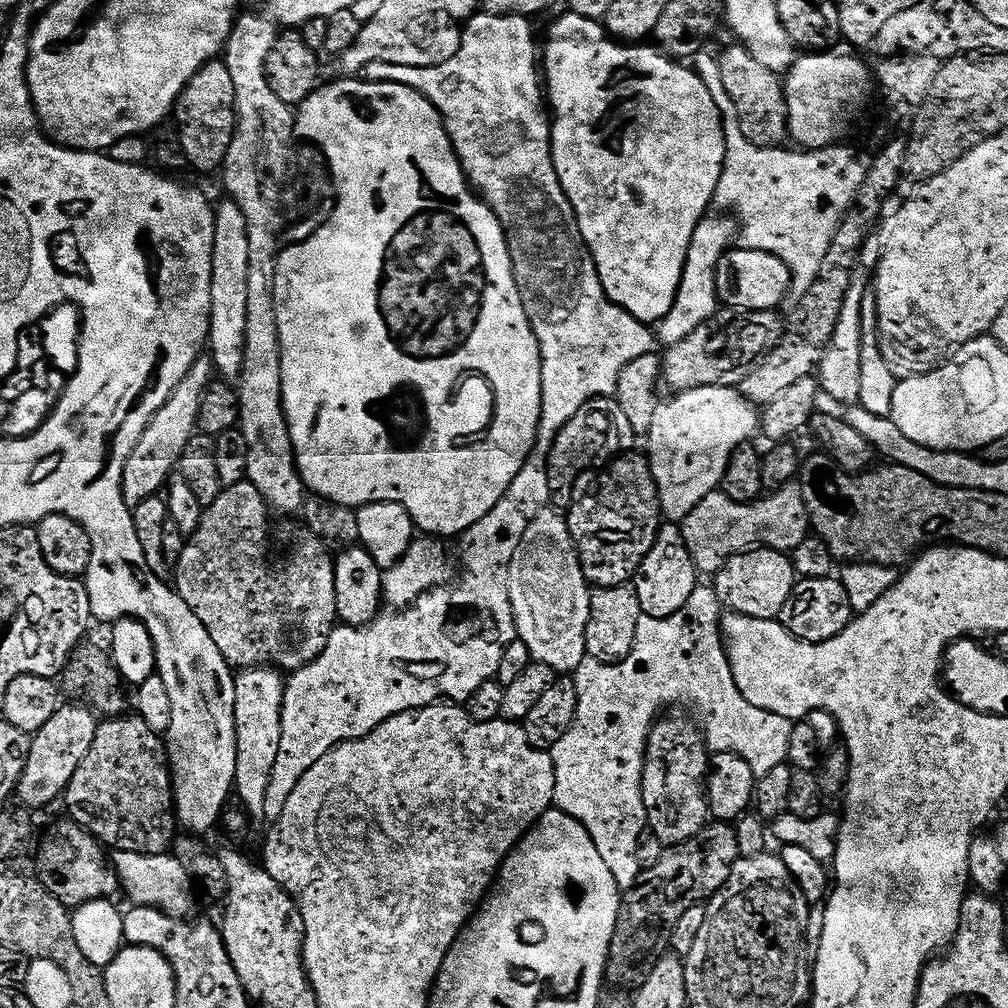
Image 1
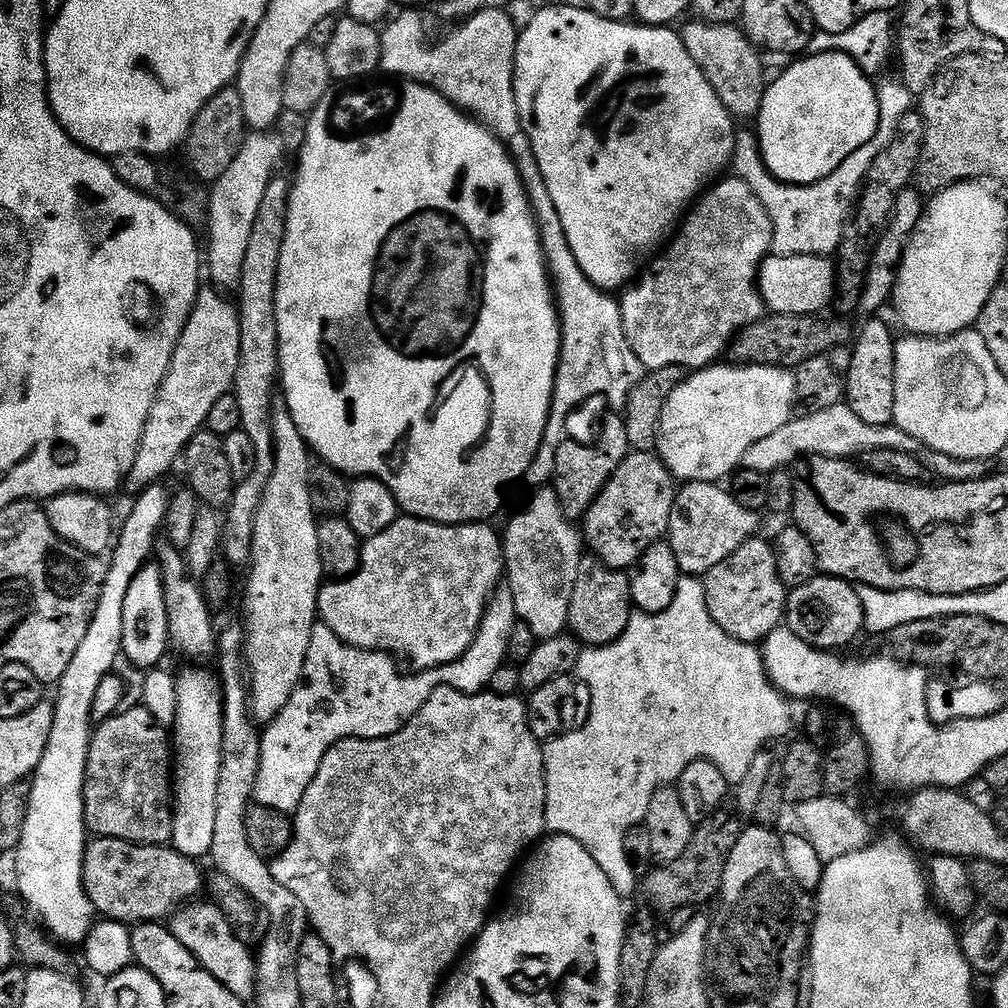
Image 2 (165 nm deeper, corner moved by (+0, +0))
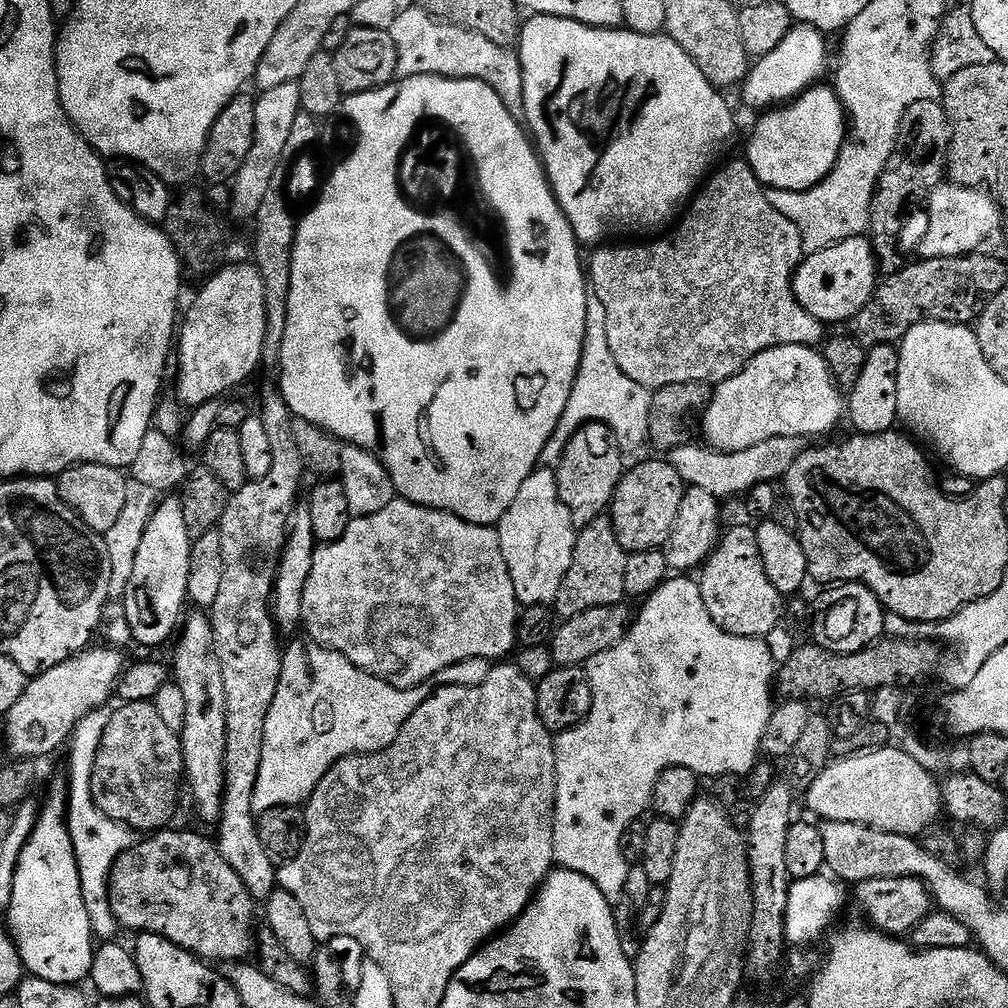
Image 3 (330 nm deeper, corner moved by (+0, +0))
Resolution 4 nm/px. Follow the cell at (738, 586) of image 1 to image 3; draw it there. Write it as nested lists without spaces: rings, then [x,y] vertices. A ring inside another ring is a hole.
[[[743,523],[721,535],[712,555],[699,569],[698,583],[702,602],[706,602],[706,610],[718,627],[735,636],[766,638],[782,624],[786,600],[774,590],[770,578],[766,578],[766,570],[762,570],[755,527]]]

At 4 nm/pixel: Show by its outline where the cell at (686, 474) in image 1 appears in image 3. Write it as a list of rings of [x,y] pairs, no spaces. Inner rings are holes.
[[[783,344],[758,354],[734,378],[715,385],[700,428],[707,447],[737,452],[770,438],[824,436],[845,412],[845,401],[823,355],[806,344]]]

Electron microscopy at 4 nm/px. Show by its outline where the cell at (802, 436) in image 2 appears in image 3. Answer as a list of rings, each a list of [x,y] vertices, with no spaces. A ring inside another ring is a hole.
[[[791,436],[770,438],[766,442],[758,442],[746,450],[737,452],[717,452],[716,449],[697,442],[696,445],[683,444],[669,453],[668,461],[674,466],[679,477],[691,488],[706,490],[706,494],[723,498],[745,494],[759,484],[771,484],[783,481],[790,466],[798,455],[797,441]]]

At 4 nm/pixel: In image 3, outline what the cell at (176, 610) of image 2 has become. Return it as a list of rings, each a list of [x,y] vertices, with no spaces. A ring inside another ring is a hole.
[[[189,611],[175,644],[176,657],[170,660],[170,668],[174,673],[174,682],[178,690],[182,690],[186,702],[186,726],[178,734],[184,751],[186,788],[187,791],[188,788],[192,791],[197,814],[206,823],[215,825],[222,814],[224,801],[226,686],[222,682],[222,666],[218,662],[218,654],[212,651],[214,630],[211,619],[199,611]]]

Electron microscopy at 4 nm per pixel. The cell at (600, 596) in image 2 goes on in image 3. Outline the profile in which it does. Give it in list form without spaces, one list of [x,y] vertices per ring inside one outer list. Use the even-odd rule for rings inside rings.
[[[607,515],[594,518],[586,527],[576,533],[574,558],[570,562],[570,570],[566,570],[566,578],[562,578],[562,590],[558,590],[558,598],[554,605],[557,617],[569,620],[574,614],[582,614],[586,610],[594,610],[598,606],[614,606],[625,603],[626,597],[626,562],[629,553],[618,542],[612,529],[612,521]]]

